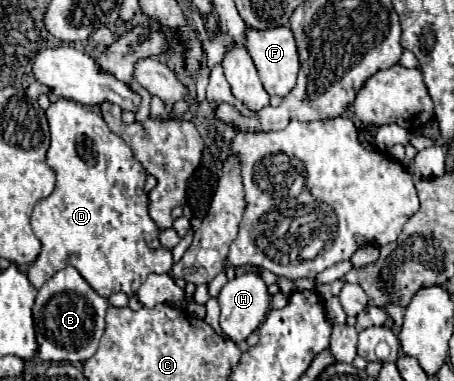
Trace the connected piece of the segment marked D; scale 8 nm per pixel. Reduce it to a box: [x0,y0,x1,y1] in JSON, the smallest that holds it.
[28,99,172,297]

